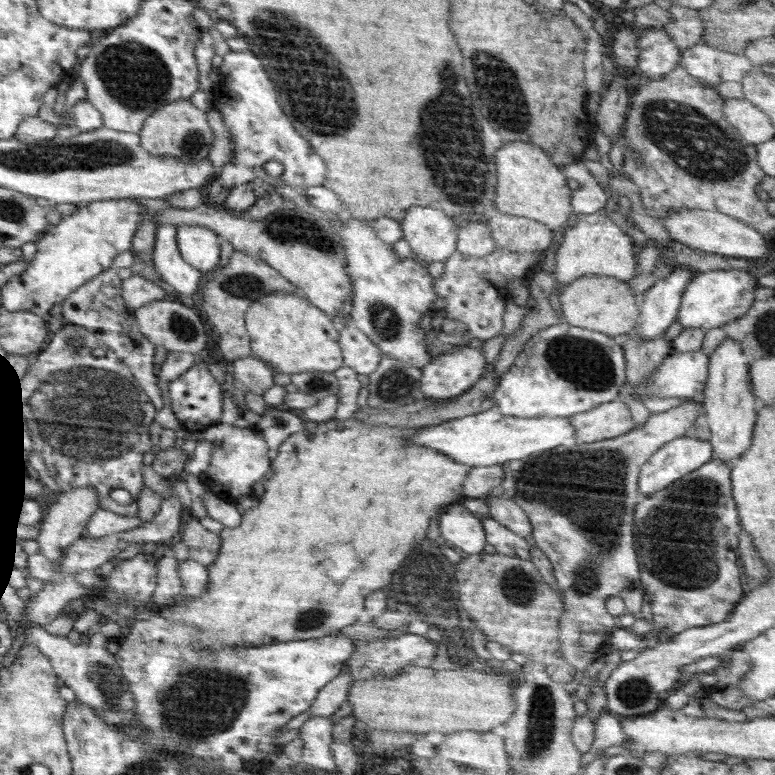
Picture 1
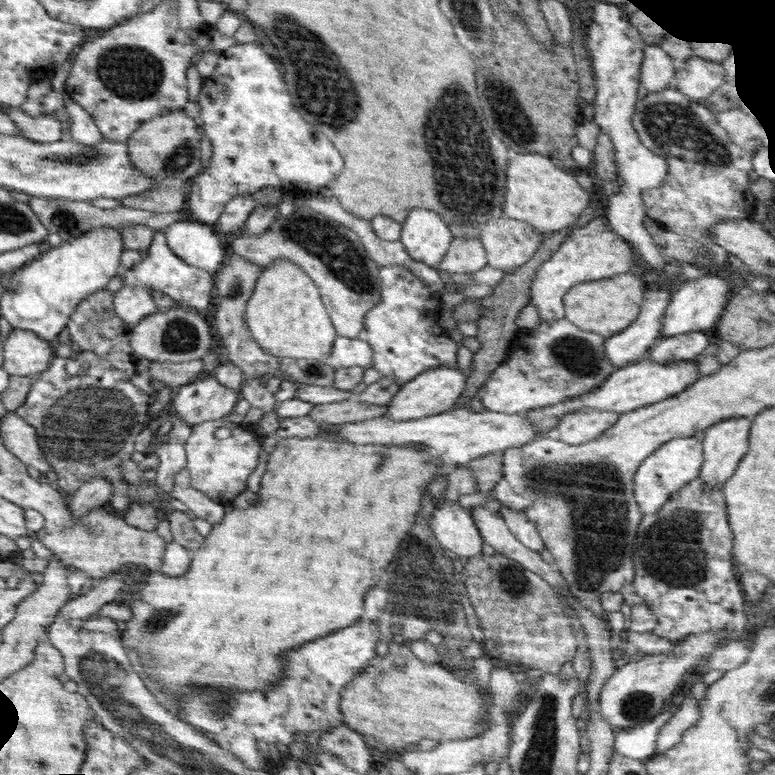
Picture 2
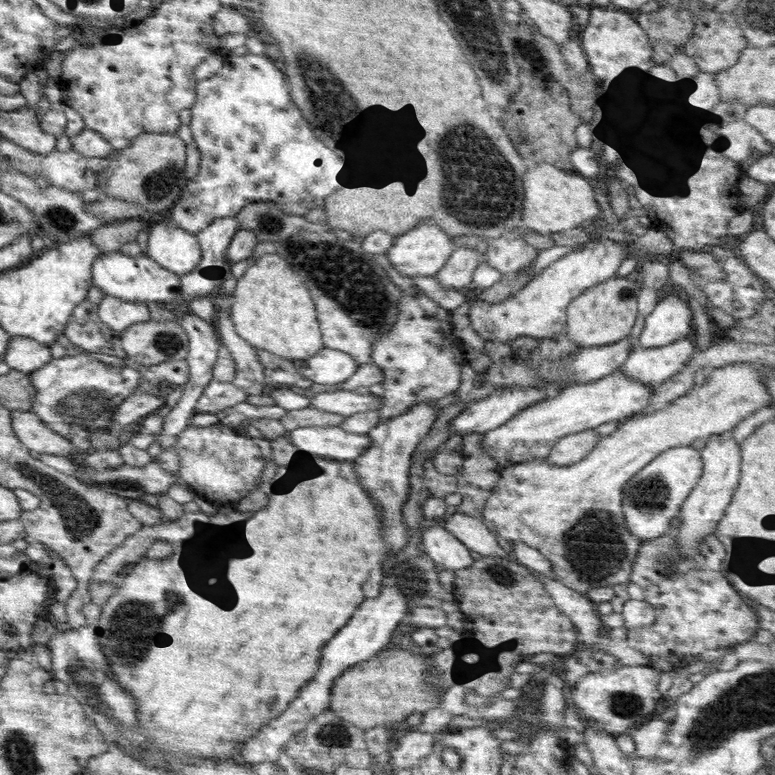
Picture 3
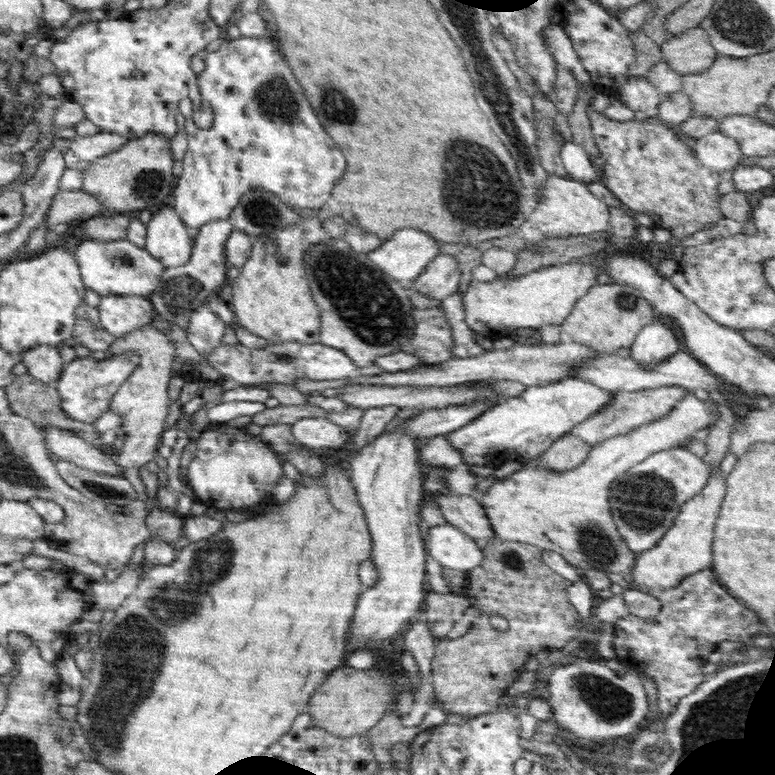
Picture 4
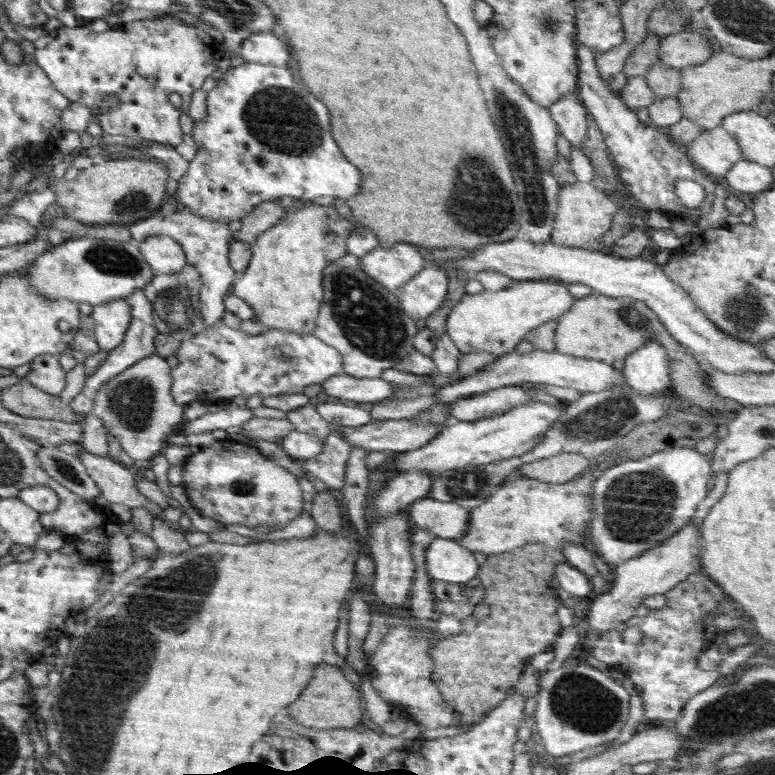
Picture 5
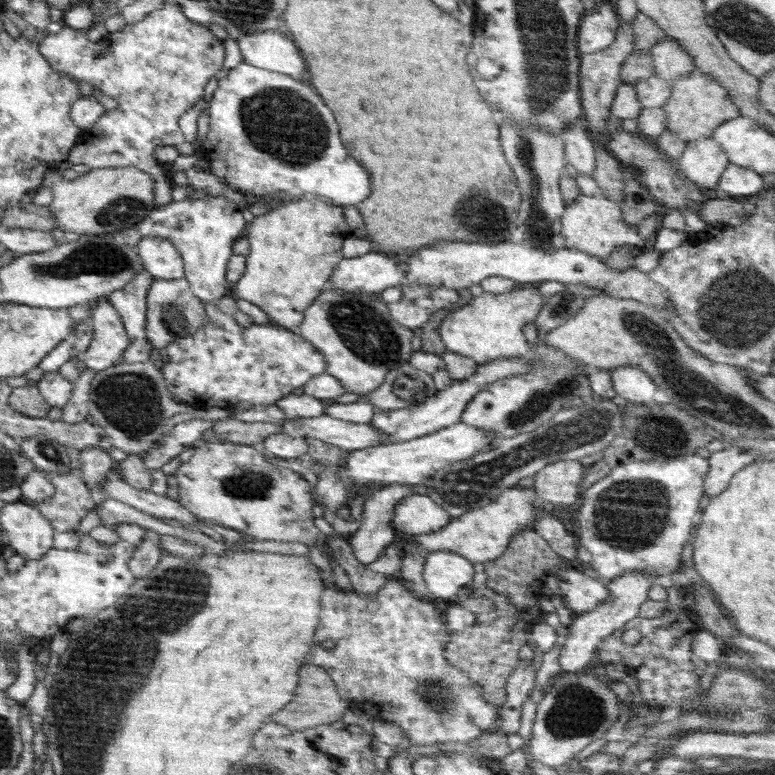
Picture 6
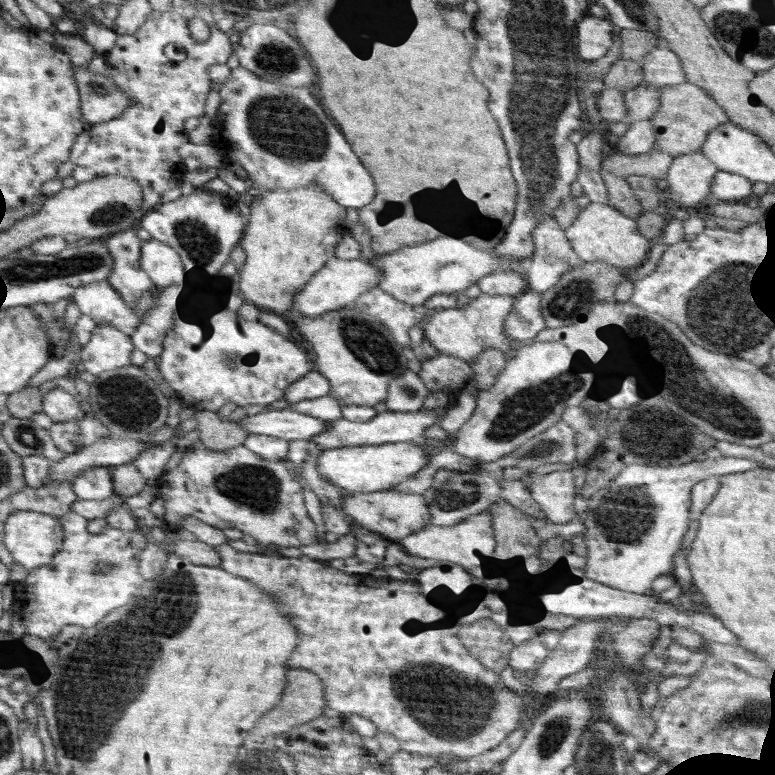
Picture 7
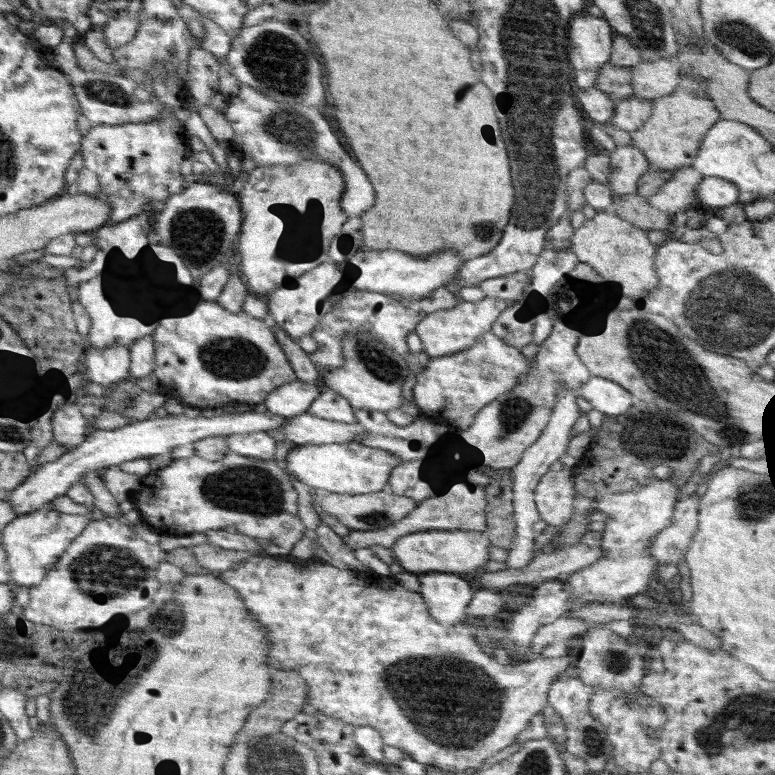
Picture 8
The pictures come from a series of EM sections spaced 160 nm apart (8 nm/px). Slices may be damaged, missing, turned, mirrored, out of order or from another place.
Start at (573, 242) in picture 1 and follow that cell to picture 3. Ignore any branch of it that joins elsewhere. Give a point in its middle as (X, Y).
(541, 310)

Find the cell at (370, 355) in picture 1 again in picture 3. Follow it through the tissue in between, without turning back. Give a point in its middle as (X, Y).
(330, 367)

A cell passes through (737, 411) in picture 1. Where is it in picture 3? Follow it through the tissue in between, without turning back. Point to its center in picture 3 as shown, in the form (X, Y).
(706, 506)

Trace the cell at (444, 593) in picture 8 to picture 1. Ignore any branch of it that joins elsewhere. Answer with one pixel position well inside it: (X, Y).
(460, 528)

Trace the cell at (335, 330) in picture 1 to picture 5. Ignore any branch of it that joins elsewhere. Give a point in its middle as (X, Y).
(284, 284)

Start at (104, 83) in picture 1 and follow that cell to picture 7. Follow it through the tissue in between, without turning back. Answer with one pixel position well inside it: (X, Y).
(142, 143)

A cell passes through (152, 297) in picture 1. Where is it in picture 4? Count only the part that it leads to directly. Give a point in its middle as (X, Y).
(118, 315)

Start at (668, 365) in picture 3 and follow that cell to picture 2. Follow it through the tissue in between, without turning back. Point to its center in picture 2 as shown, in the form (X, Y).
(685, 347)

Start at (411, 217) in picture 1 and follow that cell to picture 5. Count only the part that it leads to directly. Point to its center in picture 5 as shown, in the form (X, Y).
(392, 268)

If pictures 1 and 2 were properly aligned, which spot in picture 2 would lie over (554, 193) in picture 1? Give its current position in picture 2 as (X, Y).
(552, 193)

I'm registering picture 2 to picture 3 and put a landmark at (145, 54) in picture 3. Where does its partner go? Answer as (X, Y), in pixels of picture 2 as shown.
(142, 53)

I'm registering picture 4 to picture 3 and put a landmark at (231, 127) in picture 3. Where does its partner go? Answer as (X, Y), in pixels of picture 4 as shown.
(227, 110)

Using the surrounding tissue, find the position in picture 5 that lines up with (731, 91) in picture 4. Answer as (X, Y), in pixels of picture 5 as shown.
(741, 79)

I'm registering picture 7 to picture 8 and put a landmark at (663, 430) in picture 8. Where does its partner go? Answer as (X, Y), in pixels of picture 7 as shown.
(663, 430)

